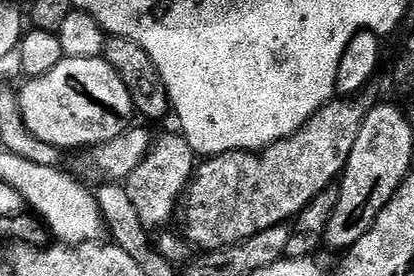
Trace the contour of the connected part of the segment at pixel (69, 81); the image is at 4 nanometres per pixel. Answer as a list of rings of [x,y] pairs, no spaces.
[[[64,57],[49,75],[32,77],[23,90],[18,90],[20,114],[27,132],[44,143],[64,151],[86,151],[109,139],[117,139],[132,128],[137,114],[129,87],[121,83],[121,75],[103,57],[73,59]]]

